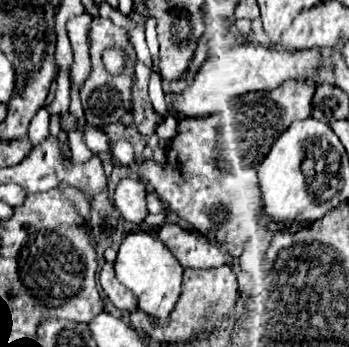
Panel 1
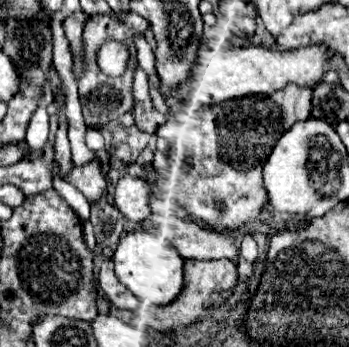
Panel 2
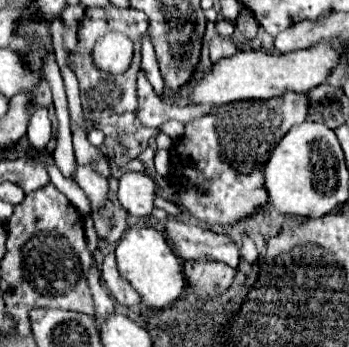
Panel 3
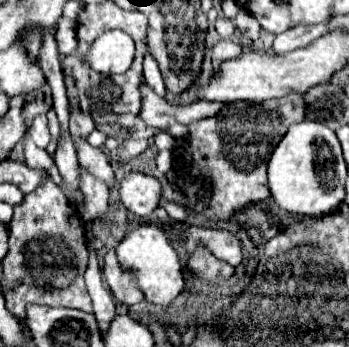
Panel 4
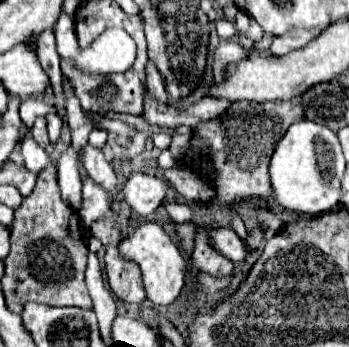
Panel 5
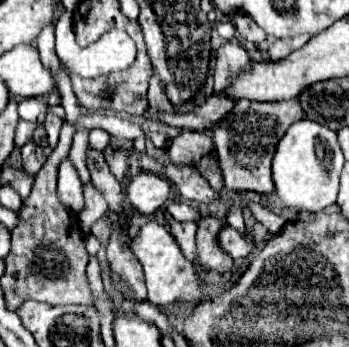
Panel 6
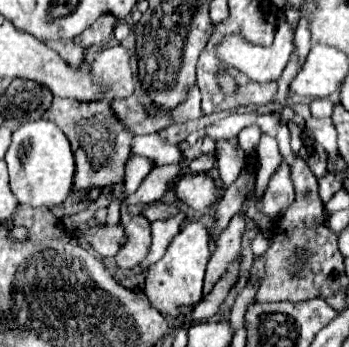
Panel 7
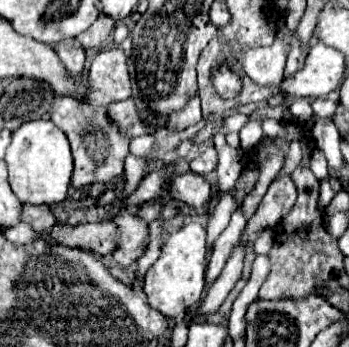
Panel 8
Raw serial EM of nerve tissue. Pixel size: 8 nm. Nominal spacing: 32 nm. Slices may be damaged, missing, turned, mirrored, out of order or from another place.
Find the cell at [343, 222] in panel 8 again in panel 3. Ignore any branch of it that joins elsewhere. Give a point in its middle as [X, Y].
[4, 210]

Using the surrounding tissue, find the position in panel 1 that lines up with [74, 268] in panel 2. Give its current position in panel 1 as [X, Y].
[76, 268]

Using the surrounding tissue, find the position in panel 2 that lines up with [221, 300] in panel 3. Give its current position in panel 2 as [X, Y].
[222, 296]

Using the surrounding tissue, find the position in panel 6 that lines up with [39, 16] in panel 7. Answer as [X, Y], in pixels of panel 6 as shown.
[309, 16]

